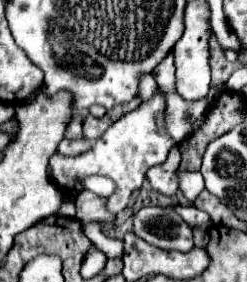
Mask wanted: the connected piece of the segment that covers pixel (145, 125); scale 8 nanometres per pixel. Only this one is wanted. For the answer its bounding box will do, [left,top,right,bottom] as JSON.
[50,88,176,214]

